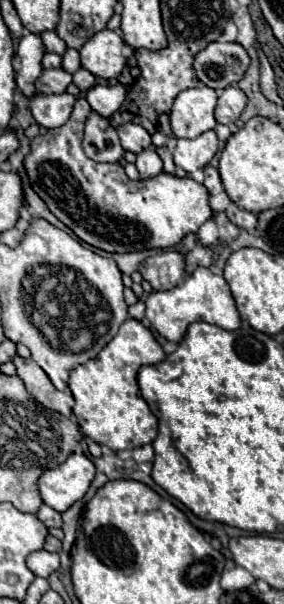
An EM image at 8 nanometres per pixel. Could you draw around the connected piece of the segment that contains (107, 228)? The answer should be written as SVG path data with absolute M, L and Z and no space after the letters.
M78 97L74 111L68 119L68 125L60 129L48 129L46 135L32 139L32 151L26 157L24 165L32 183L32 189L48 205L48 209L70 227L84 243L98 247L108 253L130 253L142 249L168 249L178 245L188 233L196 233L202 223L212 217L210 195L202 183L196 183L192 177L176 177L160 173L148 181L130 181L120 163L96 163L86 157L82 149L82 129L90 117L90 105L84 97Z

